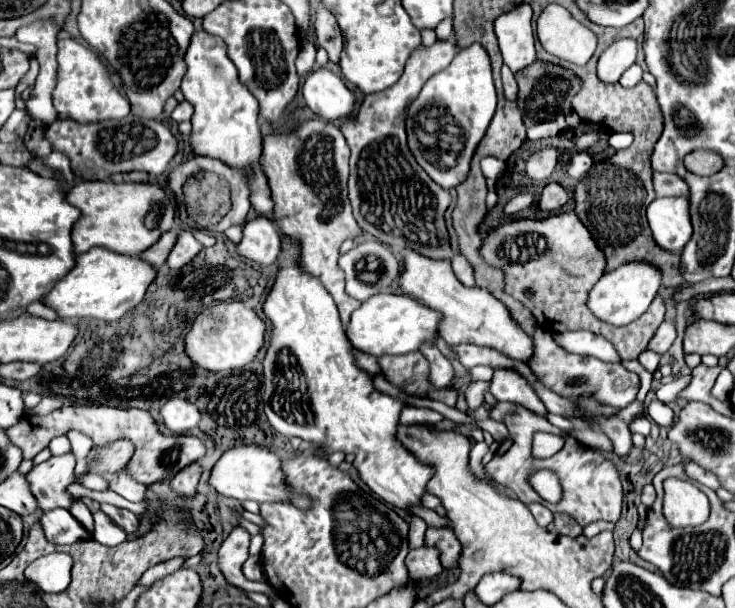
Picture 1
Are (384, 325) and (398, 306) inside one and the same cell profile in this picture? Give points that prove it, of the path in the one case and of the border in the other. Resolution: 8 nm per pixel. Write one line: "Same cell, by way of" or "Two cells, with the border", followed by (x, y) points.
Same cell, by way of (384, 321)

